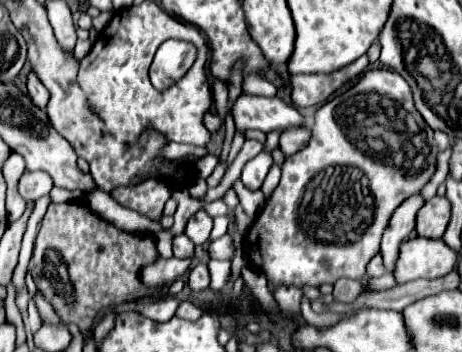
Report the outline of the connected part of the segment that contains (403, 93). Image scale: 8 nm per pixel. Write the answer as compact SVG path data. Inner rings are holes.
M367 70L353 88L317 110L311 132L309 144L285 158L279 186L243 236L245 256L267 276L271 292L279 286L319 288L337 278L361 280L369 260L379 252L381 236L395 208L405 198L419 194L437 170L439 150L433 130L415 108L409 84L393 70ZM323 260L329 260L329 268L323 268Z

